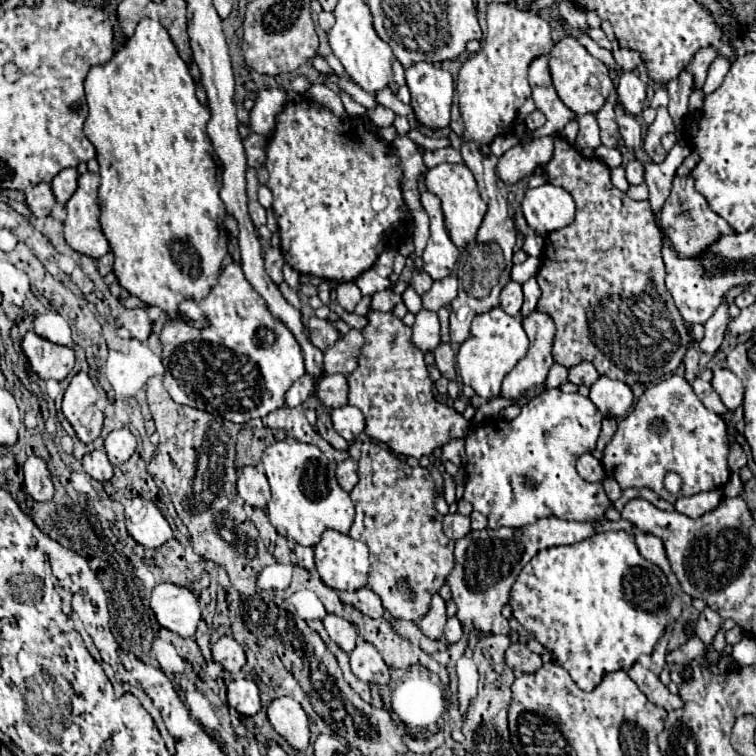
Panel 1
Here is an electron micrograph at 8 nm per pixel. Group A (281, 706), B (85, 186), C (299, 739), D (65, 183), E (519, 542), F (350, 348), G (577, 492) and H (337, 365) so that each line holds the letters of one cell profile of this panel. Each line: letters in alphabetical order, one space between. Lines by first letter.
A C
B
D
E
F H
G

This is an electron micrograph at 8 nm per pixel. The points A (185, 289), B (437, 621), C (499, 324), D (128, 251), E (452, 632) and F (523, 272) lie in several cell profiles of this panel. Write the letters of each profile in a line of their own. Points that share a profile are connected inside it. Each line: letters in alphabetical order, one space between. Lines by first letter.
A D
B
C
E
F

